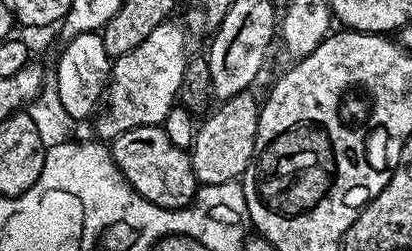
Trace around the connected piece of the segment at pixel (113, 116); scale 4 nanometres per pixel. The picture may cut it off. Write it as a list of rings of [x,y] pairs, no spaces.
[[[174,22],[156,25],[156,29],[152,29],[152,33],[132,49],[132,53],[124,53],[113,60],[104,106],[93,120],[94,131],[98,134],[95,136],[99,140],[112,141],[128,129],[165,124],[168,113],[179,98],[188,58],[186,31]]]

